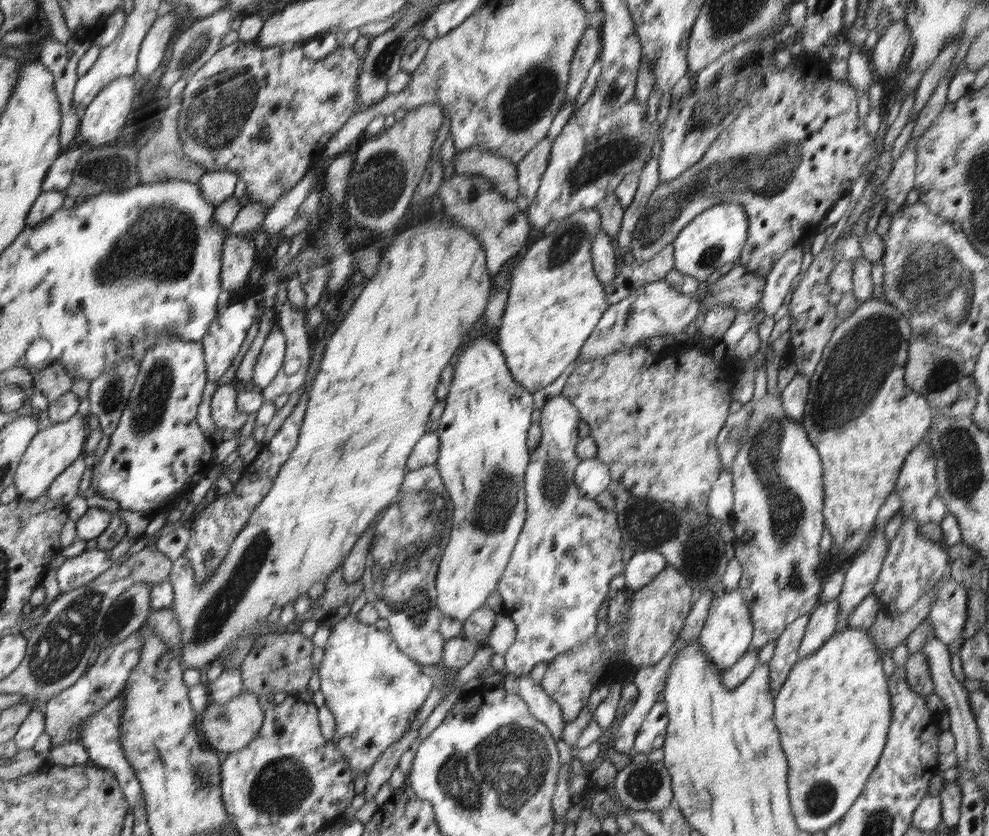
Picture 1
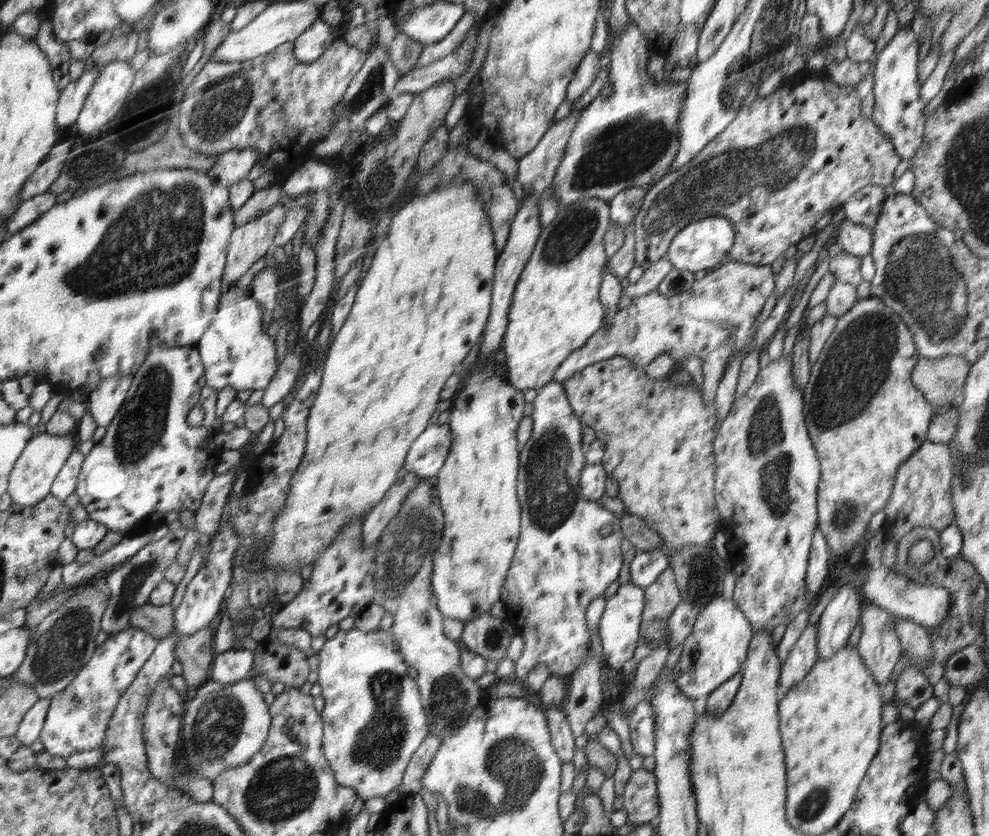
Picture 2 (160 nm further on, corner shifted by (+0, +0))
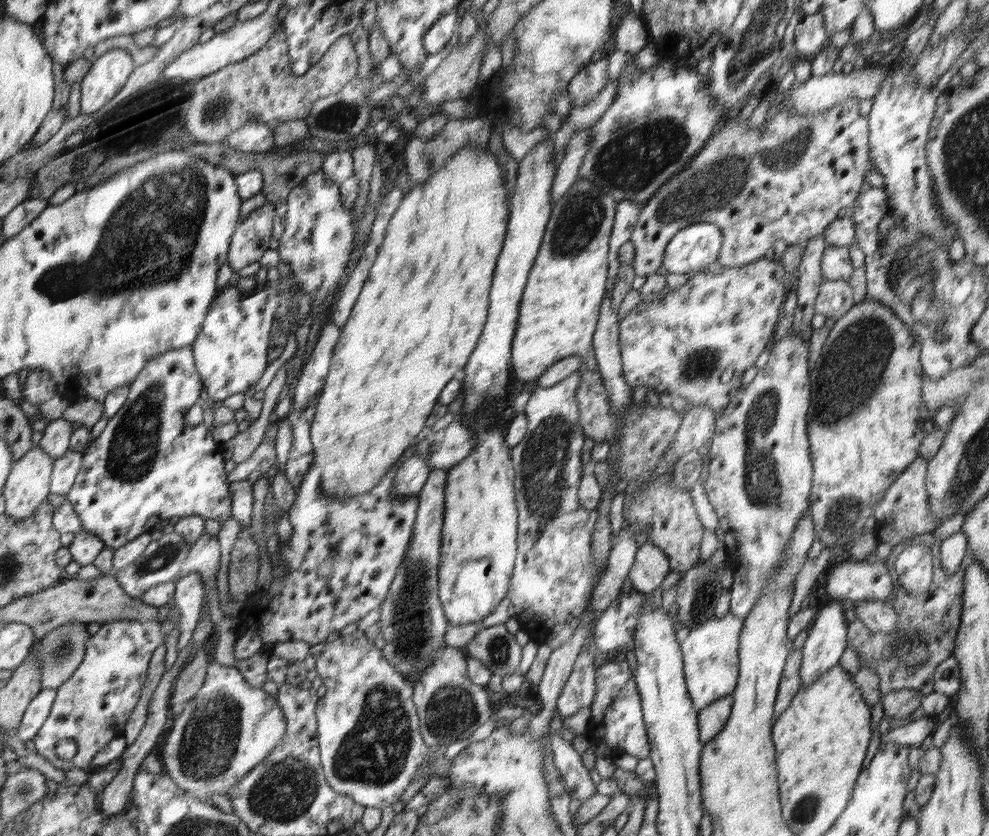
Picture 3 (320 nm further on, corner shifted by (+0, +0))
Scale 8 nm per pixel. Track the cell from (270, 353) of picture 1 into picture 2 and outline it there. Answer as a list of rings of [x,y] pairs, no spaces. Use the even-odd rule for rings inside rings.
[[[248,274],[248,278],[240,278],[240,282],[230,287],[228,294],[224,294],[224,304],[220,304],[211,325],[197,343],[203,365],[207,367],[207,386],[216,391],[226,387],[234,387],[237,392],[264,391],[280,368],[280,362],[276,361],[278,345],[268,335],[270,317],[260,302],[256,302],[251,280]]]

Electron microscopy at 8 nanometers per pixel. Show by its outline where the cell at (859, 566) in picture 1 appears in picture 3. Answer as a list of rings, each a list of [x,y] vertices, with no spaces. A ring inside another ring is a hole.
[[[832,600],[825,605],[816,615],[813,624],[809,628],[809,635],[801,648],[802,662],[800,667],[800,689],[808,688],[814,684],[828,669],[839,664],[842,652],[847,648],[848,622],[844,617],[846,602]]]

